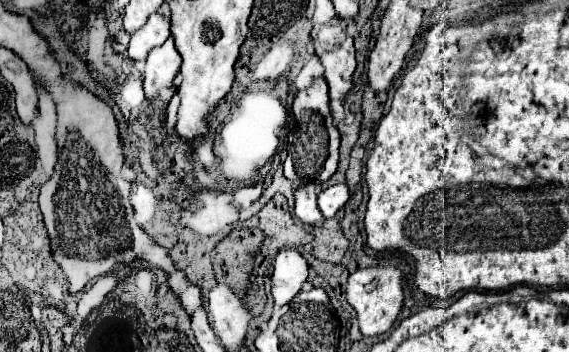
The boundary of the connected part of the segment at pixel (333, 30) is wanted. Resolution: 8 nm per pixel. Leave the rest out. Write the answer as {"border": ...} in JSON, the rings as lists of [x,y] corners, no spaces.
{"border":[[[332,19],[324,25],[314,25],[312,37],[314,51],[326,69],[324,77],[330,87],[330,99],[344,101],[354,87],[352,75],[358,65],[348,23],[342,19]]]}

